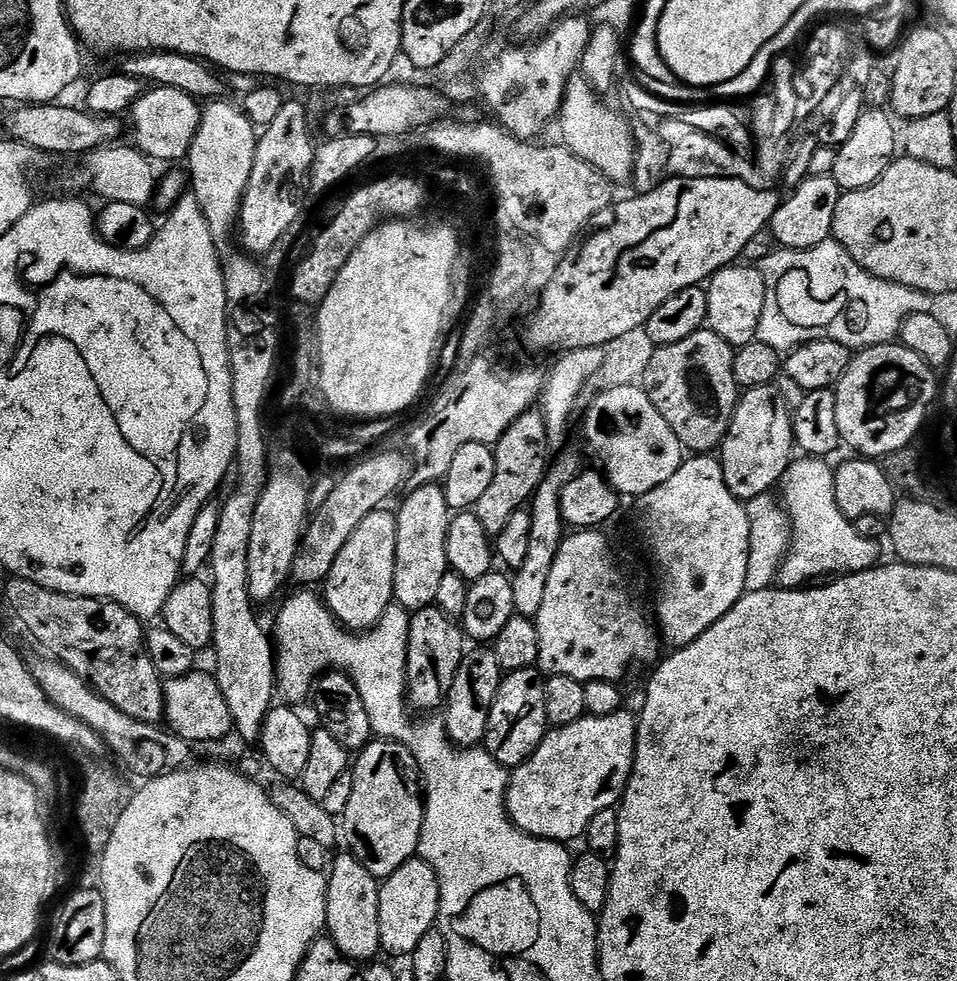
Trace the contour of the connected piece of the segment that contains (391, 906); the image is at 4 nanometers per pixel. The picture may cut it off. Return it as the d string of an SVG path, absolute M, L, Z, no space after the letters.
M419 858L407 860L380 884L378 930L380 947L385 953L404 958L411 957L424 935L437 927L439 918L440 883L426 861Z

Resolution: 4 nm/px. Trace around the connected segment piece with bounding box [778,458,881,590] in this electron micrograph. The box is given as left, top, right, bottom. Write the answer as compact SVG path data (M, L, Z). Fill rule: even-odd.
M796 458L793 459L792 465L788 468L788 473L784 475L782 481L782 489L784 488L784 496L782 495L783 503L786 505L788 515L792 518L792 547L788 550L788 555L783 564L780 565L780 574L778 577L778 584L781 588L789 590L800 590L805 586L811 585L822 575L837 575L837 574L851 574L854 572L865 572L867 568L877 567L880 556L880 544L870 538L862 538L862 534L858 534L855 523L847 520L842 514L842 510L838 510L838 498L834 498L834 478L836 477L833 465L828 465L829 461L824 458Z

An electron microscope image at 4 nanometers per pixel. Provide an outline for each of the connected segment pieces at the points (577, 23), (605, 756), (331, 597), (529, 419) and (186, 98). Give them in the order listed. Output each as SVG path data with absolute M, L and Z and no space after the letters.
M573 14L560 21L551 32L539 37L529 48L508 48L501 56L496 56L488 65L483 65L484 73L478 76L478 96L488 103L488 108L493 112L500 127L521 140L531 141L536 135L555 121L560 114L560 108L564 105L564 95L568 84L577 75L584 59L584 51L592 38L593 25L584 21L585 17Z
M621 710L609 716L585 714L578 722L565 728L552 728L548 735L525 764L520 764L511 773L508 781L508 818L523 832L537 836L540 840L569 842L585 835L594 814L602 810L616 808L624 799L628 779L632 777L632 767L636 761L637 717Z
M377 510L362 518L362 526L350 534L342 554L334 562L327 580L322 585L322 599L332 615L344 625L345 629L357 634L375 628L386 610L394 604L394 562L396 561L396 517L388 510Z
M529 410L523 412L515 422L508 427L506 434L494 445L496 454L496 474L494 483L482 498L478 498L475 506L478 522L488 532L489 537L495 538L506 530L506 524L510 518L514 518L516 512L521 511L536 495L548 474L550 467L550 449L548 446L548 430L543 411Z
M153 87L151 91L141 94L130 110L132 132L136 135L135 147L153 162L183 161L198 134L201 105L190 94L182 94L182 90Z

